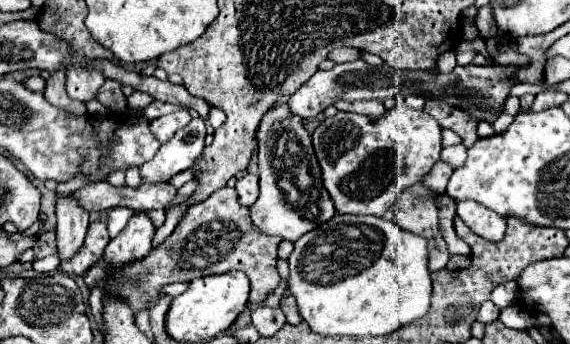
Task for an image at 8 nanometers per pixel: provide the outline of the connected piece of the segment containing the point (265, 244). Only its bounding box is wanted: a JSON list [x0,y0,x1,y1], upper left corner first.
[84,188,280,314]

